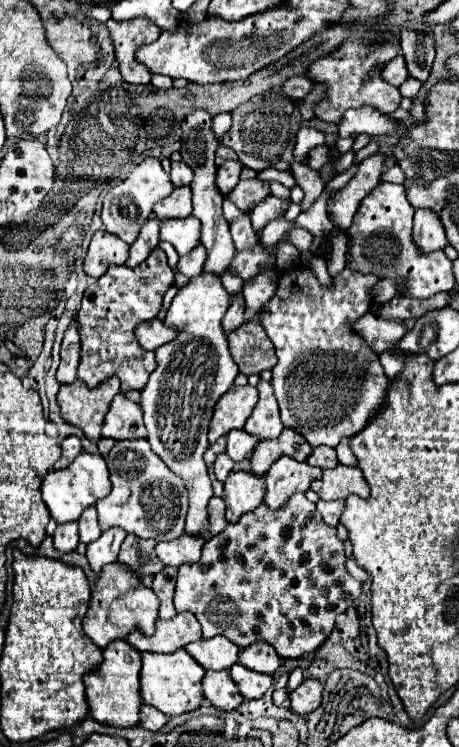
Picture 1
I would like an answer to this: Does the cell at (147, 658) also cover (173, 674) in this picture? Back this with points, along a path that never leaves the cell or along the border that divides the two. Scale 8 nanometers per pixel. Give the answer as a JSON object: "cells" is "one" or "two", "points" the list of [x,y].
{"cells":"one","points":[[160,662]]}

